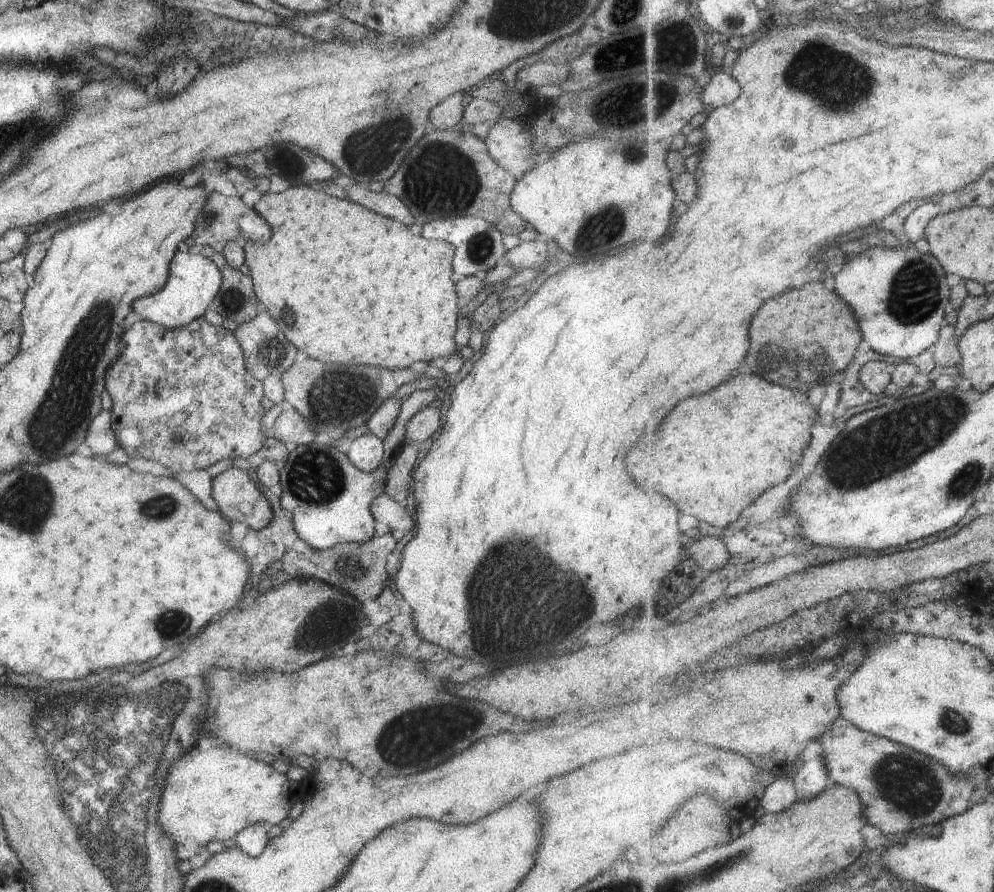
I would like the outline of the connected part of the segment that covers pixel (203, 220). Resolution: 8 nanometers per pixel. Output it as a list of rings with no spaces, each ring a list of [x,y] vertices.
[[[217,192],[207,194],[205,204],[202,206],[201,212],[196,216],[195,228],[191,232],[191,236],[185,240],[187,246],[215,246],[217,242],[226,243],[236,241],[244,243],[253,241],[263,244],[269,240],[271,229],[267,221],[257,214],[253,208],[245,206],[238,196],[228,197]]]

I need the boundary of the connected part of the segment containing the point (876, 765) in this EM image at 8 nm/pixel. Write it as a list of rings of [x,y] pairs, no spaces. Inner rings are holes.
[[[851,724],[849,727],[832,727],[819,736],[822,757],[833,782],[859,793],[863,802],[868,824],[877,826],[886,835],[902,836],[923,826],[938,825],[945,819],[957,817],[967,812],[972,806],[971,796],[976,784],[965,775],[953,774],[939,762],[919,754],[903,744],[891,742],[884,736],[864,731]]]

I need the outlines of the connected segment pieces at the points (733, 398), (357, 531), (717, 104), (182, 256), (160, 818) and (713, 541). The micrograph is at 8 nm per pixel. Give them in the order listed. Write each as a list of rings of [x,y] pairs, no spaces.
[[[737,374],[733,380],[729,380],[727,384],[719,386],[717,390],[705,394],[705,396],[697,396],[697,398],[687,398],[683,404],[679,404],[679,408],[675,408],[675,412],[671,412],[667,416],[667,420],[661,424],[659,432],[653,436],[653,434],[647,434],[647,436],[641,436],[635,446],[629,450],[627,458],[625,458],[625,464],[627,464],[627,472],[631,474],[631,478],[641,486],[641,488],[647,488],[647,490],[657,490],[661,494],[665,494],[683,514],[693,514],[699,521],[705,521],[710,525],[725,527],[731,522],[735,522],[739,516],[742,516],[743,510],[753,504],[766,490],[777,486],[777,484],[783,484],[789,480],[789,476],[795,472],[795,468],[799,466],[801,458],[803,458],[803,452],[809,448],[813,436],[811,436],[811,428],[815,421],[818,422],[818,414],[815,412],[815,408],[809,404],[807,396],[797,392],[797,390],[789,390],[789,388],[783,388],[783,386],[777,386],[777,384],[771,384],[767,382],[765,378],[761,376],[755,376],[755,374]]]
[[[435,388],[417,389],[408,394],[400,402],[400,409],[397,413],[395,422],[390,431],[382,438],[385,443],[383,460],[377,465],[376,470],[363,472],[356,466],[353,466],[343,452],[340,452],[333,445],[323,443],[307,443],[306,445],[296,445],[285,458],[284,467],[278,471],[278,480],[282,490],[280,504],[291,512],[291,520],[294,524],[294,530],[300,539],[304,540],[309,547],[316,549],[326,549],[341,543],[360,543],[373,537],[373,521],[370,511],[371,501],[376,496],[384,492],[386,478],[381,472],[387,472],[392,458],[401,450],[404,444],[405,425],[410,418],[424,406],[435,401]]]
[[[721,69],[716,72],[704,87],[702,101],[711,104],[715,109],[733,104],[742,93],[742,86],[728,71]]]
[[[175,252],[175,256],[168,262],[168,277],[163,288],[155,294],[135,299],[131,303],[132,311],[142,319],[168,329],[182,327],[204,314],[219,288],[221,277],[220,271],[209,257]]]
[[[193,746],[171,763],[160,792],[156,825],[174,842],[176,860],[187,860],[196,855],[202,845],[234,838],[235,834],[246,826],[255,823],[279,825],[287,816],[288,810],[299,800],[302,788],[299,782],[288,780],[285,773],[279,774],[272,766],[258,762],[253,756],[233,748],[213,747],[198,751],[197,746]]]
[[[701,536],[689,549],[699,566],[708,572],[722,569],[731,558],[725,542],[716,536]]]

